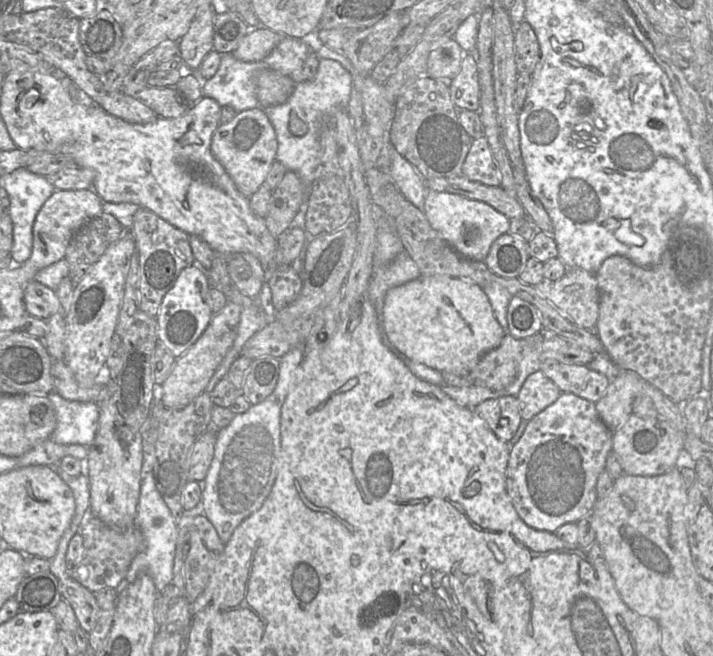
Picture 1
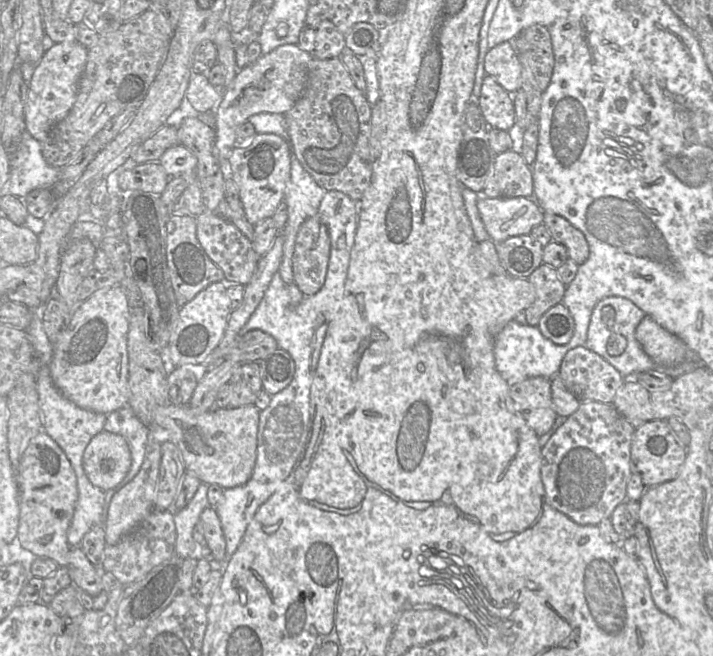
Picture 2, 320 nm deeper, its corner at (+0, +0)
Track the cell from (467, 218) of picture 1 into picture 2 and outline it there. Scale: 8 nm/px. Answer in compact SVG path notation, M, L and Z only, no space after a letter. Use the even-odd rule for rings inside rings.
M479 197L477 208L490 239L501 243L519 235L530 235L533 227L543 224L544 210L532 197Z

